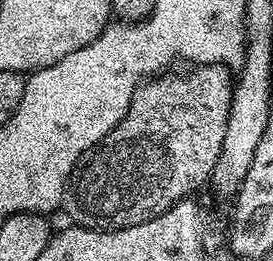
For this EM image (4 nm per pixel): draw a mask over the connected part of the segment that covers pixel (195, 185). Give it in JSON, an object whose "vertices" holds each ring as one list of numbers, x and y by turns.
{"vertices":[[223,63,196,65,185,71,188,71,185,75,165,73,141,83,136,88,134,97,130,101,130,109,126,109,122,121,118,121,118,125,101,143,97,143,95,147,91,148,90,154,83,160,79,170,75,172,74,178,66,191,64,205,65,208,68,207,68,215,72,218,69,220,73,224,81,227,94,227,97,231,117,231,118,229,126,229,130,225,142,225,142,221,150,221,154,217,166,213,166,209,170,209,174,204,179,203,181,199,189,198,193,193,196,193,192,191,198,190,203,183,207,184,211,180,214,165,218,165,218,153,222,153,222,137,226,137,226,121,232,104,234,75]]}

